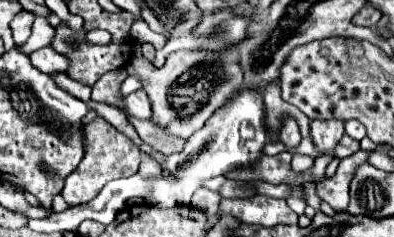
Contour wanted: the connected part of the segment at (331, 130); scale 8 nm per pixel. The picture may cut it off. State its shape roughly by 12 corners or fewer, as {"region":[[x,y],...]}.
{"region":[[311,121],[311,139],[321,153],[333,151],[341,121]]}

